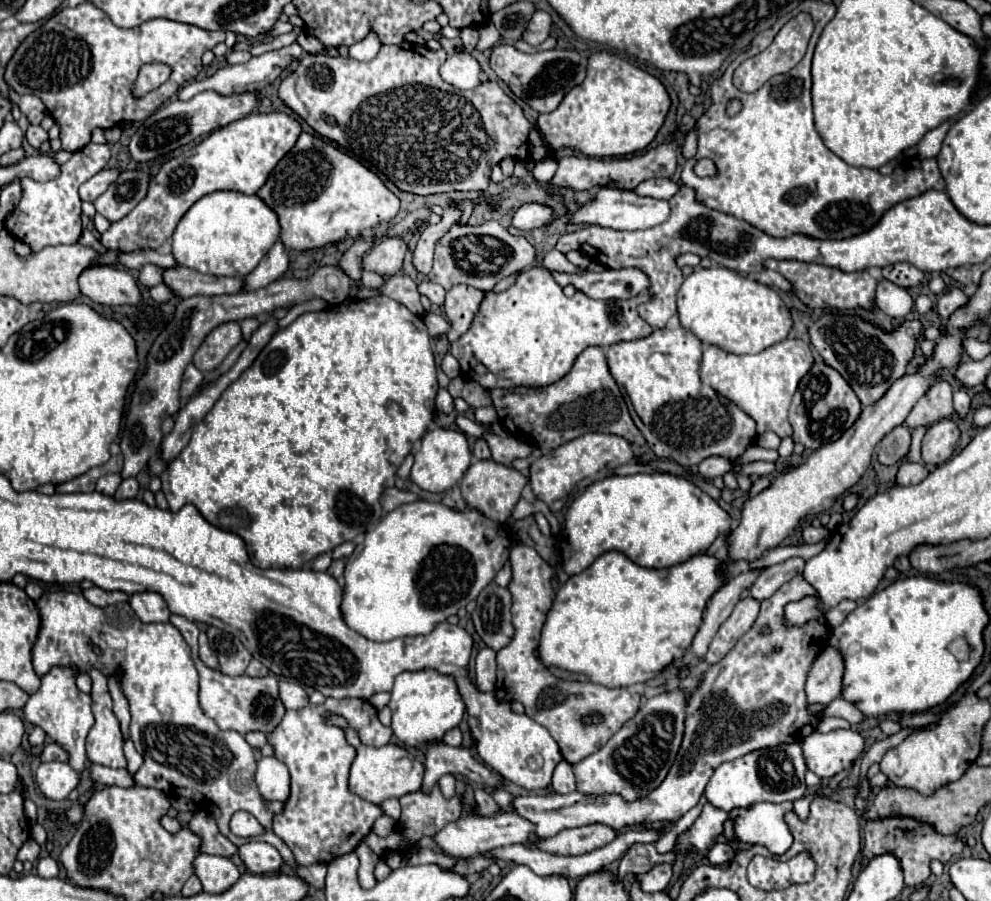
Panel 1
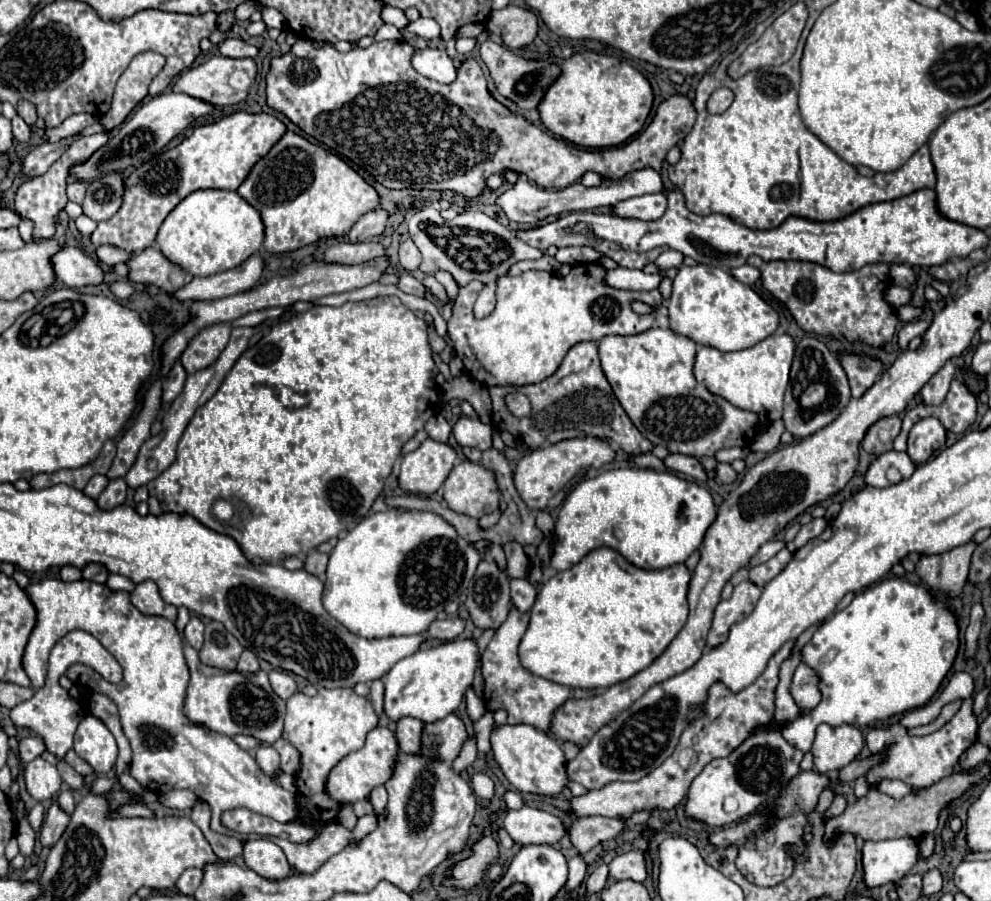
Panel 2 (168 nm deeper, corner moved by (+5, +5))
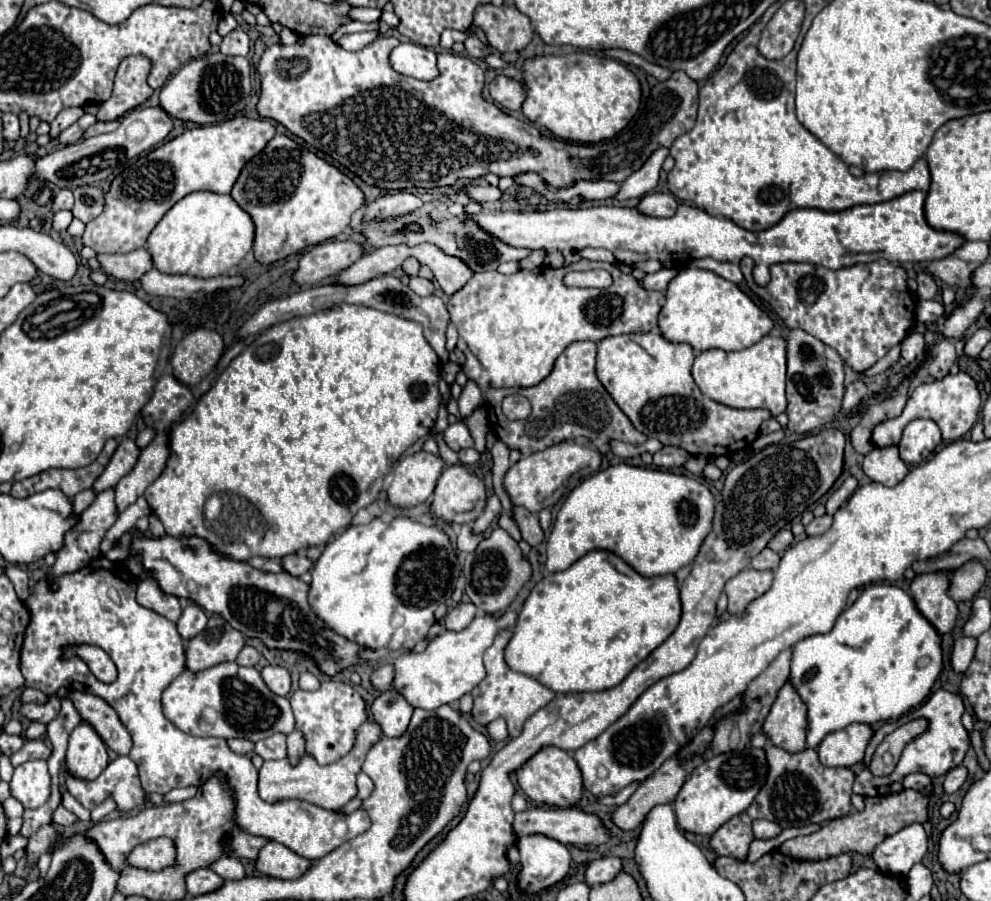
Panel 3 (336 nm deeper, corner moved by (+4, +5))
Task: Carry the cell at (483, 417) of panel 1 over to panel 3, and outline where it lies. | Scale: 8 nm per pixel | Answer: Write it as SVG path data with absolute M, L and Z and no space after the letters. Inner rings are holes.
M468 382L468 384L464 386L464 390L462 390L460 398L458 398L460 416L462 416L462 418L468 418L468 416L474 412L474 408L476 408L476 406L480 406L482 402L484 402L484 398L482 398L480 388L478 388L474 382Z

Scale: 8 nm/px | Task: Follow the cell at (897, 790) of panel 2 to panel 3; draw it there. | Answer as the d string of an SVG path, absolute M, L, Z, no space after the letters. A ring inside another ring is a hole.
M910 774L902 782L904 788L912 788L912 790L924 790L928 784L930 784L930 778L926 774Z

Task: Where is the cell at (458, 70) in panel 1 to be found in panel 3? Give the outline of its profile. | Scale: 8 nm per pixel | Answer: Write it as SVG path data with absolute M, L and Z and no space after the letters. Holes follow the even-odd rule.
M402 42L394 48L390 54L390 64L396 72L418 80L434 80L440 74L436 66L436 52L412 42Z

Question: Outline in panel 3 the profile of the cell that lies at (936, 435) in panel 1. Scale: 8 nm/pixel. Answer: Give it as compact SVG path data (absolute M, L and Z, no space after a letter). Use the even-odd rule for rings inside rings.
M914 420L906 426L902 440L898 444L900 458L906 464L920 464L924 462L934 448L942 442L942 434L936 422L932 420Z

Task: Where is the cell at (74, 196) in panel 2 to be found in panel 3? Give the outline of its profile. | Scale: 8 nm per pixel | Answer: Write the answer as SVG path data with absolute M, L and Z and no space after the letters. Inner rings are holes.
M68 188L56 190L56 194L54 194L54 198L52 198L52 210L54 210L54 212L64 210L64 208L72 210L72 206L74 206L74 194L72 194L72 190L68 190Z

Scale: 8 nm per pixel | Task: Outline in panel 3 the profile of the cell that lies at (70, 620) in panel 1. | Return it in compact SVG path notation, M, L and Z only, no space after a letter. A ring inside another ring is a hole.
M102 556L78 572L38 580L24 602L30 610L30 624L20 654L20 670L26 686L38 688L46 696L66 686L68 690L90 692L104 698L118 712L132 736L134 746L128 756L136 762L146 792L166 794L172 788L200 788L222 772L222 782L234 798L234 824L248 834L280 842L306 860L318 860L342 842L364 834L372 824L364 810L344 816L298 798L278 800L274 804L264 802L258 794L258 770L250 756L232 752L224 738L190 736L164 716L162 694L170 682L186 670L184 640L174 622L136 602L136 584L138 580L122 562L108 562ZM52 584L58 588L52 590ZM82 642L100 646L110 654L118 668L116 682L100 682L80 658L62 658L62 646ZM338 824L342 830L338 830Z

